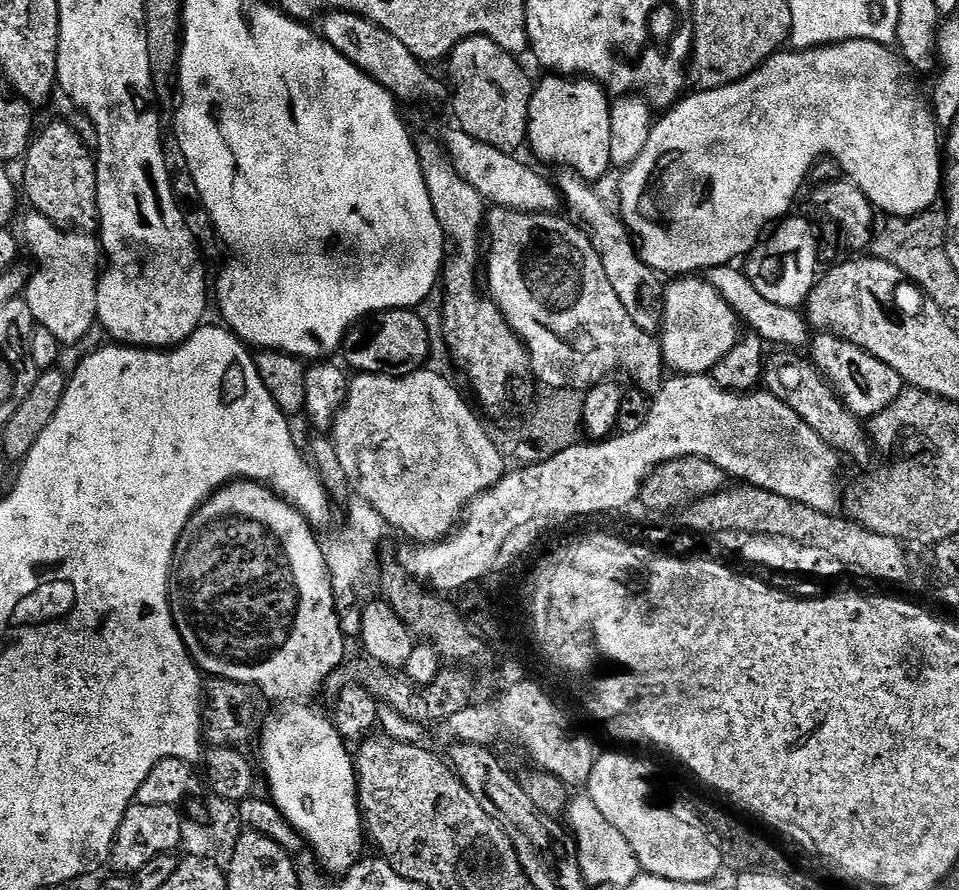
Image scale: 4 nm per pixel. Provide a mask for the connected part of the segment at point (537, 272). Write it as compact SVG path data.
M493 207L486 216L486 272L488 268L486 292L491 300L496 303L498 310L502 310L502 314L506 318L506 322L514 330L514 334L524 343L532 363L533 377L537 381L540 380L539 383L543 386L572 388L584 394L595 384L607 381L613 375L611 372L616 372L621 368L638 387L653 387L652 389L655 389L658 382L663 381L666 376L661 341L655 335L643 332L638 326L634 326L634 318L630 318L630 314L626 314L626 306L622 306L622 301L618 299L618 293L614 290L614 286L610 286L610 281L606 279L606 270L602 270L600 252L594 250L592 239L588 237L587 231L581 230L575 223L572 223L573 225L567 224L566 221L556 218L558 217L552 214L515 212L513 208L498 207Z

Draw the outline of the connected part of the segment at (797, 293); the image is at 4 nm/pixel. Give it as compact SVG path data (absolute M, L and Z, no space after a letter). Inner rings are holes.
M785 219L775 229L776 233L773 231L752 249L746 260L746 271L750 282L754 284L754 290L758 290L762 298L778 306L797 308L807 301L818 279L818 240L812 237L812 228L806 221L792 219Z

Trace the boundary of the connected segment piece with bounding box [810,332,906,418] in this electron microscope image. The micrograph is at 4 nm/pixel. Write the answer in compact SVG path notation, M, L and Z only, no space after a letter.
M822 332L811 337L810 359L816 369L820 371L820 375L836 389L844 405L861 418L871 418L877 416L882 410L886 410L886 406L890 406L890 402L894 402L894 398L898 398L898 394L903 392L906 387L904 379L894 370L890 370L890 366L886 366L886 362L882 362L866 350L854 346L854 342L843 340L841 336L835 336L833 332Z

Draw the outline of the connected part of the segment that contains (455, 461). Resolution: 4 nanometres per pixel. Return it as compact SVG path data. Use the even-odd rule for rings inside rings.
M425 370L415 372L409 376L379 376L378 374L366 374L365 372L353 375L348 385L348 397L346 402L340 405L340 410L336 414L336 421L333 422L330 429L330 439L334 450L342 462L342 470L346 470L351 491L358 494L366 502L374 506L392 530L401 532L408 536L409 541L419 542L421 544L432 544L441 541L449 535L461 523L466 507L472 500L482 495L484 491L490 490L506 475L506 459L496 448L492 441L489 429L484 429L480 425L478 417L472 413L467 402L464 401L462 393L456 389L457 385L447 381L446 378L438 377Z

